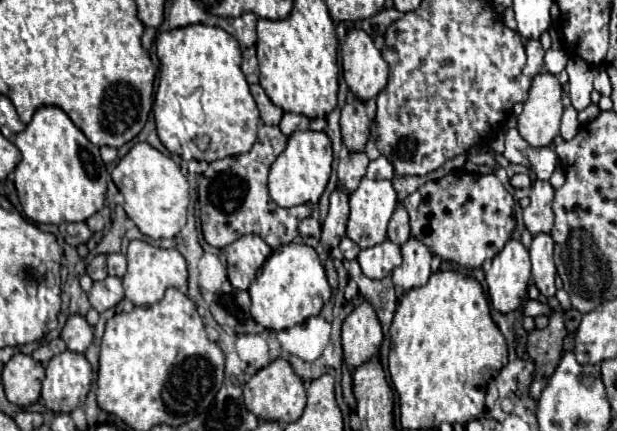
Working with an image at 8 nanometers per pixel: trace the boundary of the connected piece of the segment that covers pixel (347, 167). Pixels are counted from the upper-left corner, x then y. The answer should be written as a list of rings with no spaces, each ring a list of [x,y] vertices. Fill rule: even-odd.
[[[343,153],[339,167],[337,167],[339,189],[343,193],[351,195],[357,189],[361,177],[365,175],[367,165],[369,165],[369,159],[365,153]]]

